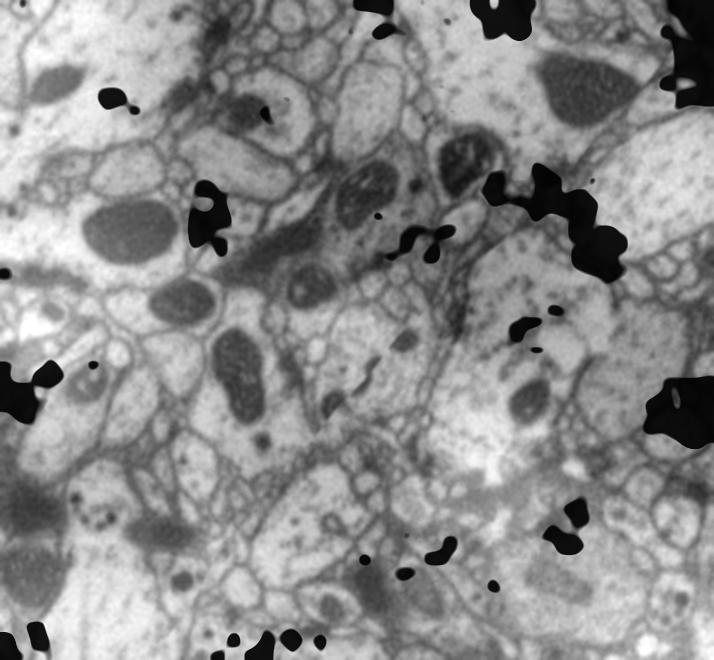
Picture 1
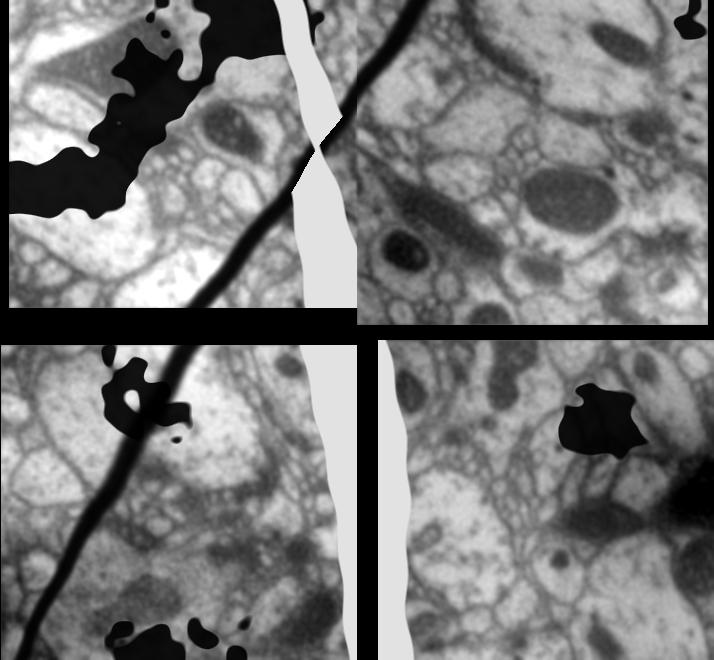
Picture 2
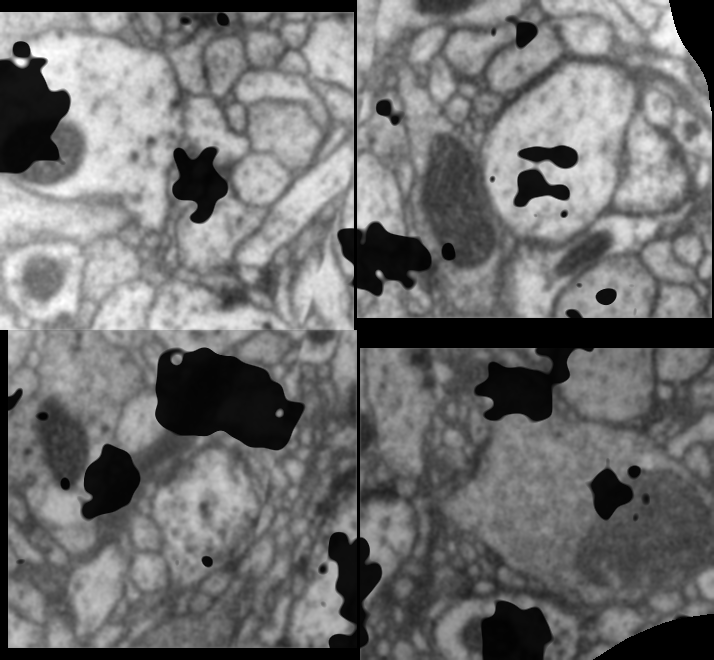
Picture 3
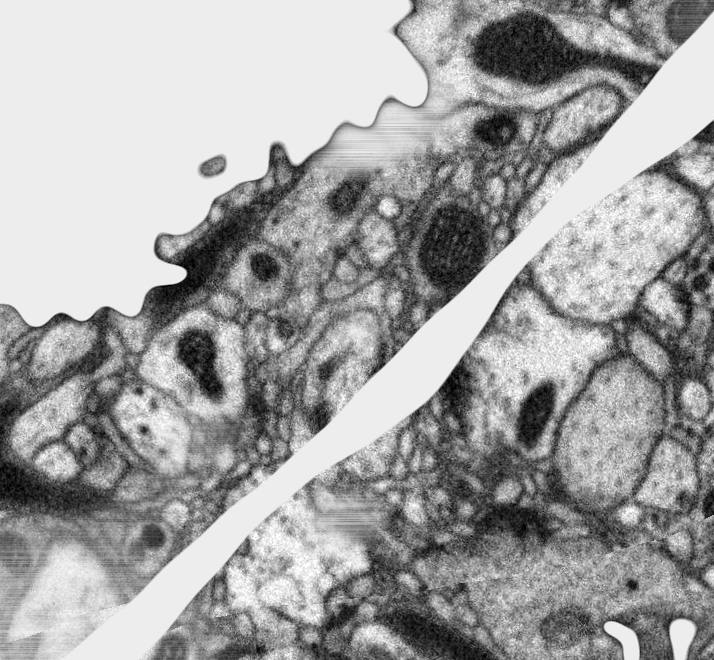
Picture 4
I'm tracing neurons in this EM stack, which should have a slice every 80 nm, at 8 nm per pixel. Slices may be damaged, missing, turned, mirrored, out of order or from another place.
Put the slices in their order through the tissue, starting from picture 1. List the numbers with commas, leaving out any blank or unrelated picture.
1, 2, 4, 3

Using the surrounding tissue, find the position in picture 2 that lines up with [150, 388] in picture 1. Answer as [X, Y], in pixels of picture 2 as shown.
[592, 374]

